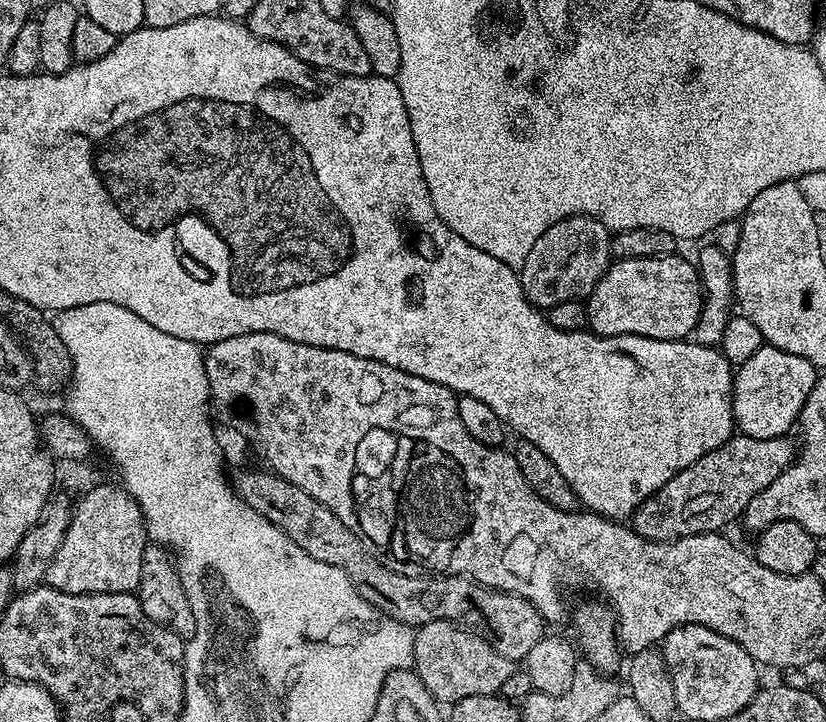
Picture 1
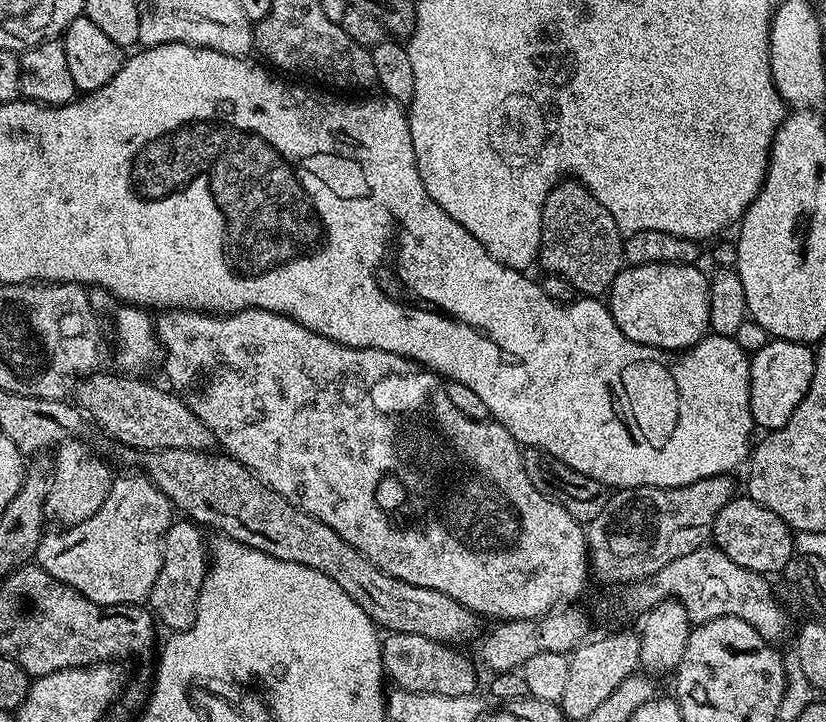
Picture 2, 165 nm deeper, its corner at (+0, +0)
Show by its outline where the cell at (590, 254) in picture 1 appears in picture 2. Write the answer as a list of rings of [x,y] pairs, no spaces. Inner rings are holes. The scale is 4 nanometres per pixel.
[[[565,178],[556,184],[550,190],[542,210],[539,267],[544,267],[545,273],[566,278],[566,282],[576,287],[577,293],[588,298],[600,298],[607,293],[624,263],[624,240],[614,218],[610,218],[610,210],[606,210],[606,206],[590,194],[588,187],[575,178]]]

